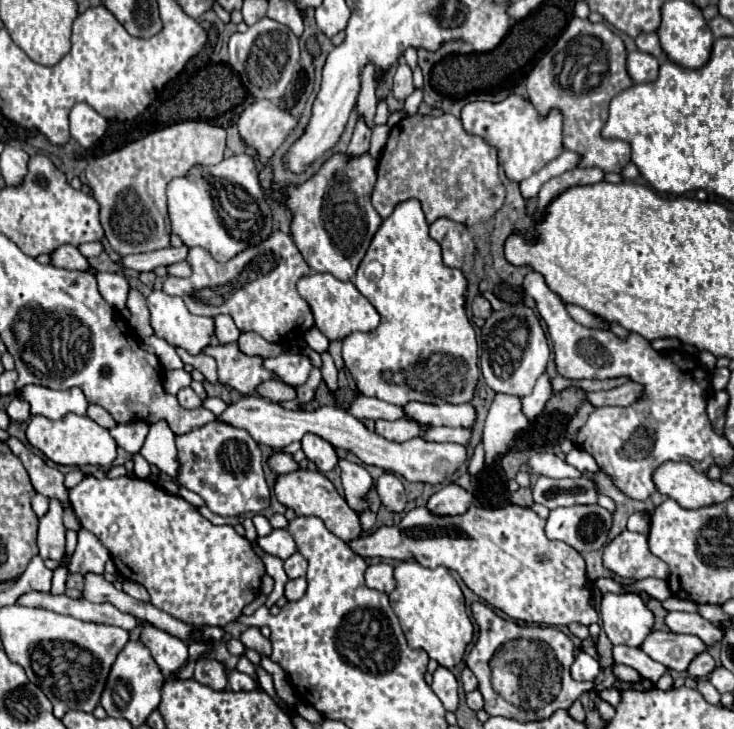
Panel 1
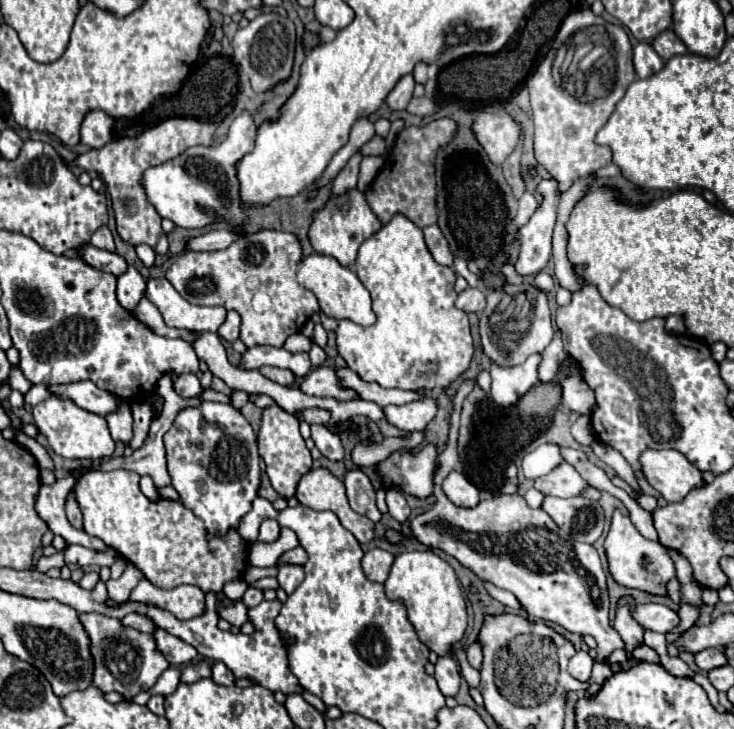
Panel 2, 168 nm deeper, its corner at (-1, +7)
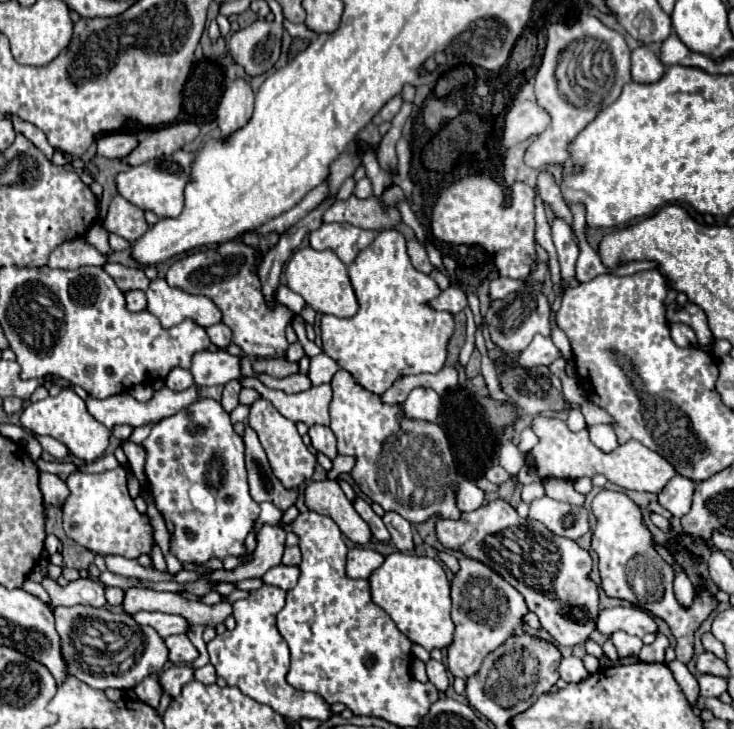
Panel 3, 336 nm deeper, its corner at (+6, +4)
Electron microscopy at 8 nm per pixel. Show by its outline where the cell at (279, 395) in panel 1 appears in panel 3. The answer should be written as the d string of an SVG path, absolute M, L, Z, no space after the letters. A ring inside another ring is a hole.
M286 357L252 359L252 367L256 373L268 373L272 377L288 377L292 373L298 373L298 363L290 363Z

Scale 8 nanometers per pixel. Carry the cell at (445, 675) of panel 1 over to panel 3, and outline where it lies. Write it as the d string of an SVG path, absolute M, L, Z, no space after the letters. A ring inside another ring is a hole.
M430 659L430 661L426 663L426 671L428 671L428 681L434 683L438 691L446 691L446 689L448 689L450 681L448 681L448 671L446 671L444 663Z

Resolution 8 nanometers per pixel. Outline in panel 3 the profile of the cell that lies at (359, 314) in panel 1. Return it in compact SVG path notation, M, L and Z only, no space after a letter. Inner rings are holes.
M312 247L296 249L286 271L286 285L304 297L304 301L318 313L330 313L336 317L352 317L358 311L358 301L348 279L346 265L332 253L332 249L316 251Z

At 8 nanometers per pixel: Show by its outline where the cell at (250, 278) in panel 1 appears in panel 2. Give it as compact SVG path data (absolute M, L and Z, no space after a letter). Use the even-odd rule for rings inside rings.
M261 230L261 232L255 232L255 234L245 234L243 238L235 240L229 248L225 250L215 250L215 252L187 252L183 256L179 256L167 270L167 280L173 284L173 288L191 304L197 304L197 306L223 306L223 308L231 308L231 310L237 310L241 314L241 340L251 348L251 346L259 346L259 344L269 344L269 346L281 346L285 342L287 336L295 334L295 332L301 332L301 328L305 326L305 322L313 316L313 314L319 314L319 304L317 304L317 298L303 286L297 284L295 280L295 274L299 270L299 264L303 260L303 250L301 250L301 244L297 240L295 234L291 232L277 232L277 230Z

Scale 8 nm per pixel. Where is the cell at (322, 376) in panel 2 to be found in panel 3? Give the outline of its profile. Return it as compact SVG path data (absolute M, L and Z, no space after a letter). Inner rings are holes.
M258 373L256 377L260 377L260 381L270 387L270 389L280 389L284 393L298 393L298 391L306 391L310 389L310 379L308 375L292 375L292 377L284 377L284 379L276 379L276 377L268 377L266 373Z

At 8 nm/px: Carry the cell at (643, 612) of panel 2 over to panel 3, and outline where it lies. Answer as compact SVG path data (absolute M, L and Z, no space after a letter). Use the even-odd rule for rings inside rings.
M612 607L604 609L598 615L596 629L604 635L612 635L614 631L626 631L630 635L646 635L646 633L656 633L656 623L654 619L636 607Z

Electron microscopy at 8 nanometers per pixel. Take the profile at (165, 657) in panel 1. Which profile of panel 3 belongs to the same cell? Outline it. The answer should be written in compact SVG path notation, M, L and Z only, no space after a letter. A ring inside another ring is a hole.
M170 635L164 639L164 643L170 649L172 663L192 663L198 657L198 649L190 643L186 635Z

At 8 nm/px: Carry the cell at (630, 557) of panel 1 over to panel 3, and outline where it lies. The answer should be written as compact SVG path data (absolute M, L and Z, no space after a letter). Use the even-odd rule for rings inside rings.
M600 491L592 501L592 511L596 517L596 529L592 533L592 549L600 559L600 579L602 589L608 597L624 599L634 607L640 607L654 617L668 623L672 635L676 637L676 659L688 663L694 655L694 633L708 619L708 615L718 607L718 599L710 593L708 585L702 583L702 601L694 601L690 607L678 603L674 595L674 569L662 559L654 549L654 539L648 527L642 523L640 507L620 491ZM632 559L632 563L628 563Z

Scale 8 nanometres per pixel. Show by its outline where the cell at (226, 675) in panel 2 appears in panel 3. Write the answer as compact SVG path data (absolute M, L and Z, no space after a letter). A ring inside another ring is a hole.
M208 663L208 665L204 665L204 667L200 667L200 669L194 671L194 679L200 681L200 683L204 683L204 685L216 683L216 671L214 671L214 667Z

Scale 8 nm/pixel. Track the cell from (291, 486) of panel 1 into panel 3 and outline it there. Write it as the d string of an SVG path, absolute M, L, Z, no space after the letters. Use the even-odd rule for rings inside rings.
M338 481L310 483L304 493L304 501L310 511L328 515L350 541L366 545L372 539L368 523L356 513L354 505L346 499Z

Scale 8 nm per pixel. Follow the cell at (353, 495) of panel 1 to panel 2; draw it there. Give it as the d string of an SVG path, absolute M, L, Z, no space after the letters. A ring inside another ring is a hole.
M353 468L345 474L343 482L345 482L345 490L347 490L347 498L349 498L351 508L355 512L367 516L373 522L379 522L381 512L375 506L375 488L373 488L369 476L363 470Z

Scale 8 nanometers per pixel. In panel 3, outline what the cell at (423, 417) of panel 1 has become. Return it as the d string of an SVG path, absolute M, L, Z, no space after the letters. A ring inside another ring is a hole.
M320 353L316 357L310 357L310 369L308 369L308 377L312 381L312 385L322 385L322 383L330 383L332 375L338 371L338 363L334 359L330 359L326 353Z

